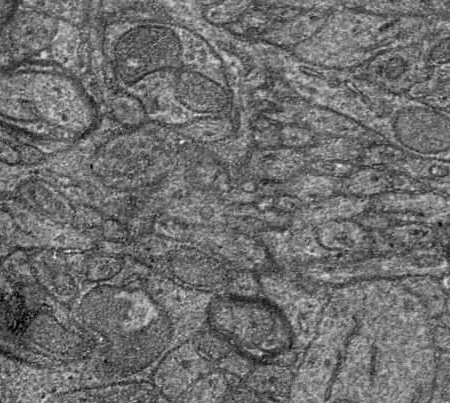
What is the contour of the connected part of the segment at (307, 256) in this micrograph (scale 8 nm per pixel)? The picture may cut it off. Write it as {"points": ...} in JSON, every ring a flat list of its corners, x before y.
{"points":[[304,228,300,231,268,229,259,232,256,239,265,246,273,261,272,270,257,274,261,294,277,304,285,314,294,333,294,351,299,365,306,349,316,337,317,327,332,288,324,283,303,279,297,272,297,267,312,261,336,258,345,251,323,247,317,239,315,228]]}

